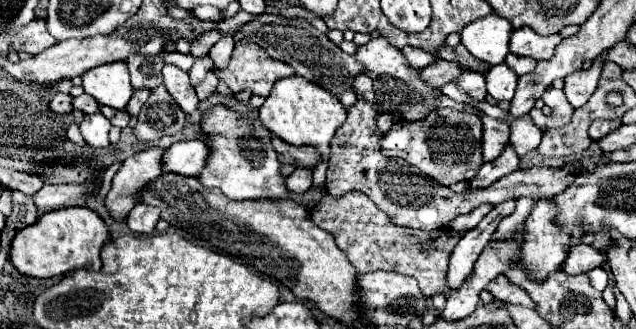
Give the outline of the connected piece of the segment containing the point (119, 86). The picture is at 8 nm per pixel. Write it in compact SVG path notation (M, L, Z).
M116 61L86 71L82 75L82 87L100 105L108 105L114 109L124 109L134 93L126 61Z

